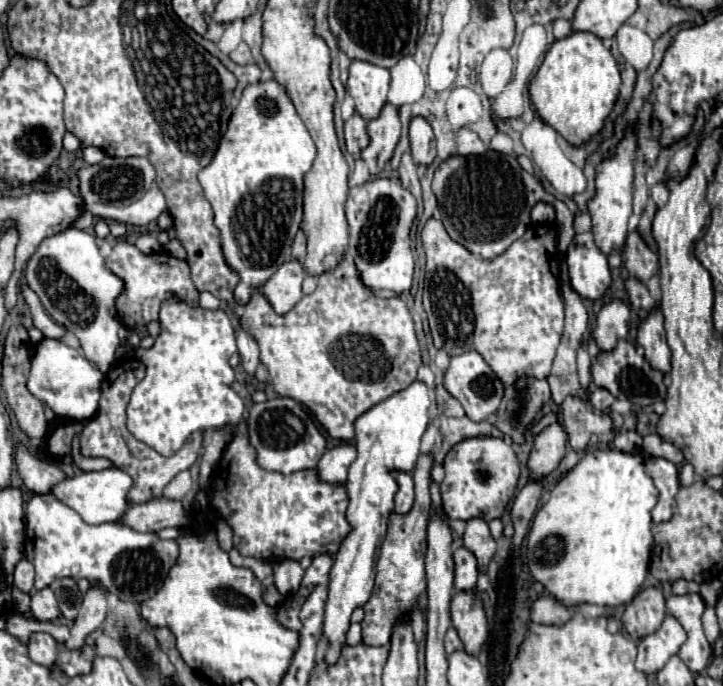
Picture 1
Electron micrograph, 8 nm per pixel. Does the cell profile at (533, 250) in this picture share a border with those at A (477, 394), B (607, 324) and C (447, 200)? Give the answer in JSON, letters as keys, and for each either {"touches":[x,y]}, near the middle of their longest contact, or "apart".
{"A":{"touches":[485,362]},"B":"apart","C":{"touches":[472,251]}}

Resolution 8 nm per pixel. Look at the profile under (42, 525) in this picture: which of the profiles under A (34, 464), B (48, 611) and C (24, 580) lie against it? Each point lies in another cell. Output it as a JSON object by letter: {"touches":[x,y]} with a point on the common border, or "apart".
{"A":{"touches":[40,493]},"B":{"touches":[41,589]},"C":{"touches":[34,570]}}

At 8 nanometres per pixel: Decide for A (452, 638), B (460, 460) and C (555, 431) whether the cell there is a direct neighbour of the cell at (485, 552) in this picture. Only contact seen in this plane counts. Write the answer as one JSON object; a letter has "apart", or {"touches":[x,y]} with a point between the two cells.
{"A":"apart","B":{"touches":[476,517]},"C":"apart"}

